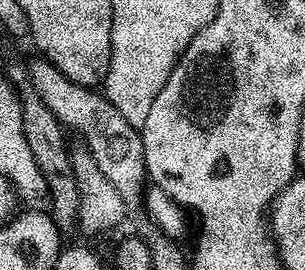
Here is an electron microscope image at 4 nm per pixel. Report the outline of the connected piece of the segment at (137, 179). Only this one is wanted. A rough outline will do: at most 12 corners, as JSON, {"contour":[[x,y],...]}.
{"contour":[[49,60],[29,78],[132,210],[147,183],[139,129]]}

